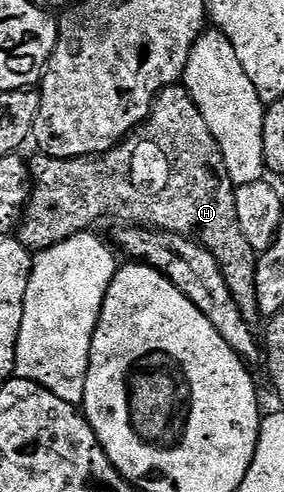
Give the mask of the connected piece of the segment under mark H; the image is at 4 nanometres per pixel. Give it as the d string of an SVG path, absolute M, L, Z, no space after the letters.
M177 83L163 89L152 106L152 114L148 116L148 120L108 153L101 153L99 157L74 159L36 155L36 158L28 161L28 173L32 176L32 194L28 197L28 205L24 208L24 217L20 220L18 230L22 247L26 247L33 254L40 253L74 235L91 230L92 224L103 217L113 217L114 220L120 221L116 223L124 225L161 229L167 233L191 237L209 249L220 264L230 293L234 295L234 301L238 303L238 309L242 311L246 323L253 327L261 324L256 270L258 255L254 247L250 247L246 235L242 235L242 227L238 227L236 186L232 184L226 171L222 151L214 135L210 135L206 119L202 119L202 111L198 111L194 99L183 84Z

